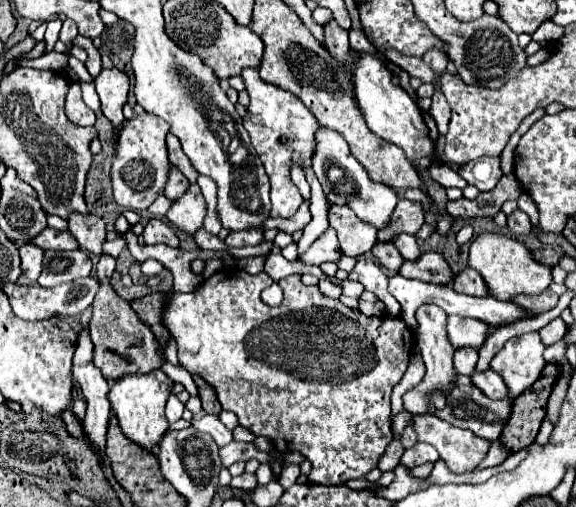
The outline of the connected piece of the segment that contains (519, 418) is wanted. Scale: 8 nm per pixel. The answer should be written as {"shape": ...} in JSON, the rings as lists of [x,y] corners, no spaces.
{"shape":[[[546,365],[540,379],[528,391],[512,399],[512,415],[508,417],[508,423],[504,425],[504,431],[498,439],[506,449],[510,449],[510,453],[516,453],[534,443],[540,423],[546,415],[546,401],[556,377],[558,367]]]}

